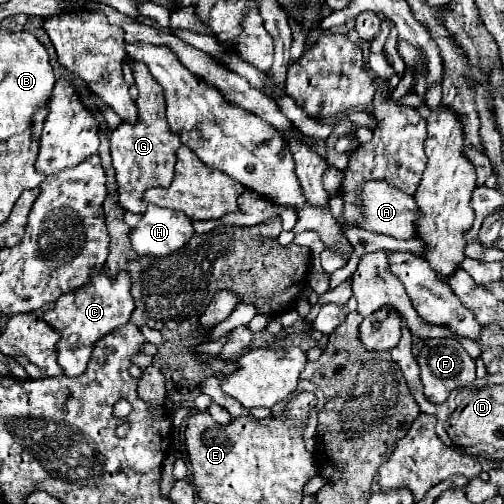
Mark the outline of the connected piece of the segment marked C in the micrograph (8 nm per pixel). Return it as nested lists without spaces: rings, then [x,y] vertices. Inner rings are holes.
[[[91,271],[91,281],[85,287],[75,289],[73,293],[61,295],[55,301],[55,307],[43,315],[43,319],[55,331],[61,333],[61,339],[57,345],[57,359],[59,359],[59,365],[65,369],[67,377],[81,375],[91,359],[93,343],[105,337],[117,325],[123,325],[131,319],[135,305],[129,289],[131,289],[131,279],[127,271],[119,271],[115,279],[107,277],[105,271]],[[107,285],[115,285],[115,289],[109,289]]]

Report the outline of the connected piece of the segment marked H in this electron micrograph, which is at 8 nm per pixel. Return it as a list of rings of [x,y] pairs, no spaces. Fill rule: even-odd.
[[[149,205],[147,211],[141,215],[141,221],[131,229],[129,237],[131,237],[131,247],[139,255],[169,255],[169,253],[181,249],[193,237],[193,233],[195,231],[193,231],[191,219],[185,217],[185,213]]]

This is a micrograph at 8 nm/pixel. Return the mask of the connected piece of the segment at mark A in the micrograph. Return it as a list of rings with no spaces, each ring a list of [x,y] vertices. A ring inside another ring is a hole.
[[[367,181],[361,191],[361,201],[357,203],[361,205],[361,221],[357,221],[357,227],[395,239],[415,237],[415,221],[419,219],[419,209],[411,195],[399,189],[391,189],[387,181]]]

